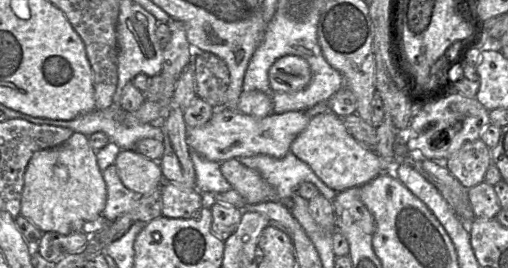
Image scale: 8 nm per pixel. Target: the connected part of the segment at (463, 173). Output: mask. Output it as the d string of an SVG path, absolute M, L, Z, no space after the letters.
M480 139L466 142L443 162L449 172L466 189L470 189L484 181L491 163L491 149Z

